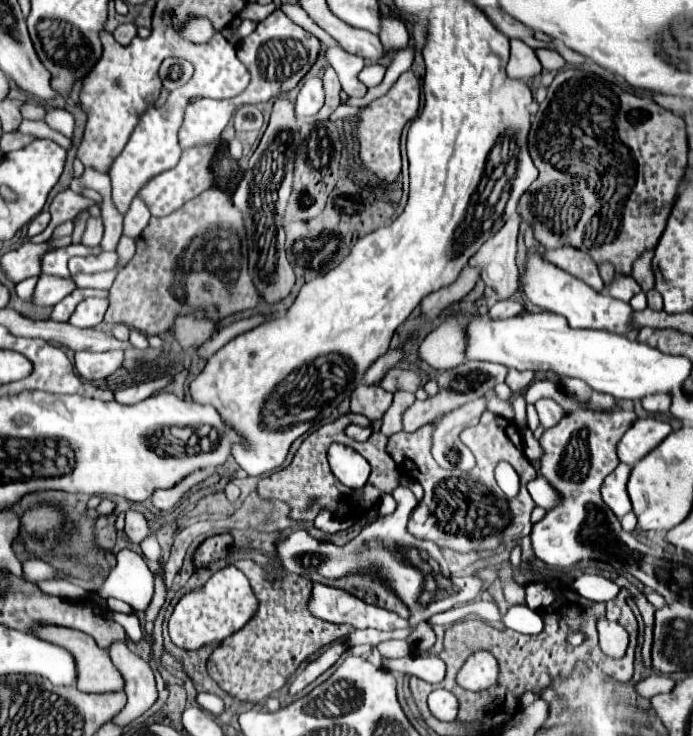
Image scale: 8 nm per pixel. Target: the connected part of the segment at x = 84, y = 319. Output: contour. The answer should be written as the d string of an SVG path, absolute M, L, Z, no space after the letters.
M87 298L77 306L73 316L69 318L69 324L77 328L95 328L103 322L103 314L107 310L107 302L101 302L101 298Z

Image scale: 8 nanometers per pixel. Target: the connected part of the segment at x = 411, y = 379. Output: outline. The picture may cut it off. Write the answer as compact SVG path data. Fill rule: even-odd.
M391 370L379 384L387 392L397 390L409 390L417 392L417 386L421 386L421 374L417 370Z

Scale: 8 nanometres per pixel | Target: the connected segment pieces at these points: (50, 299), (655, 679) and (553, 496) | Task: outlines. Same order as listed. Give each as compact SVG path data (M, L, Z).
M39 278L29 304L37 308L53 308L73 290L75 290L75 284L71 278Z
M653 674L653 676L645 678L645 698L653 698L655 694L669 692L673 686L675 686L675 682L669 676Z
M541 476L533 478L533 480L527 484L527 490L529 490L533 502L535 502L537 506L545 508L545 510L553 508L553 506L559 502L559 494L557 494L557 492L549 486L549 482L543 480Z

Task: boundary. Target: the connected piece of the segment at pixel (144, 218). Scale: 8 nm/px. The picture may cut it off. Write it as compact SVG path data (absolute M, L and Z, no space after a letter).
M135 198L131 202L129 214L125 216L125 222L123 222L123 234L137 238L145 230L149 218L151 218L151 212L149 212L147 204L141 198Z

